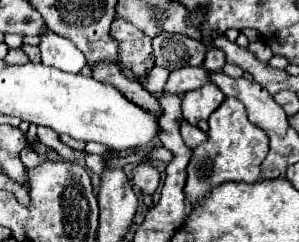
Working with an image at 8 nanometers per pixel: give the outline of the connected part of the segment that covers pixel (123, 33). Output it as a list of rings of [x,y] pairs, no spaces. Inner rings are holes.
[[[123,18],[113,20],[111,36],[119,42],[119,64],[131,70],[143,84],[147,80],[147,74],[155,66],[151,38]]]

